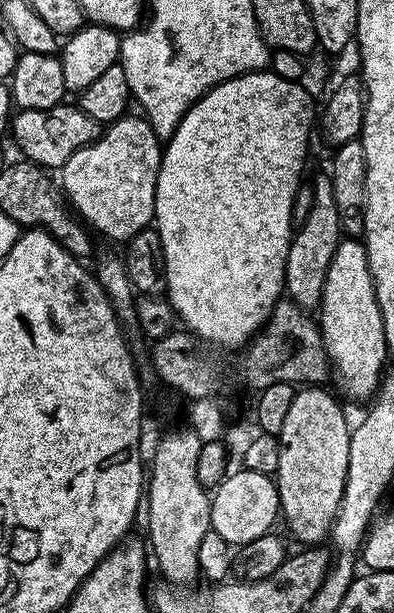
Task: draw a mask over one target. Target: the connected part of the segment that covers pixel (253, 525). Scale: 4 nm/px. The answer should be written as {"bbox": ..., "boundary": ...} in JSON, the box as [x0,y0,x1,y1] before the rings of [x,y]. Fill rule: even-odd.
{"bbox":[210,470,280,546],"boundary":[[[239,470],[231,471],[217,487],[210,497],[210,526],[224,542],[232,546],[241,546],[269,533],[274,528],[274,519],[280,516],[278,502],[278,485],[271,477]]]}

